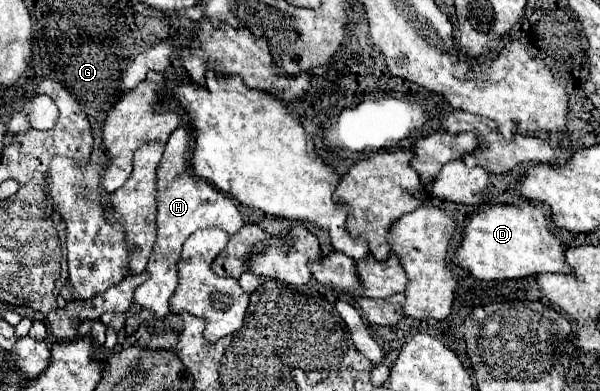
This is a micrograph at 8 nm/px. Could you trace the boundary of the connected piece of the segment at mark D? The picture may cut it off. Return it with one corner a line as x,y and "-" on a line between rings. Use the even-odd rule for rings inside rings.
532,204
490,206
476,210
464,224
464,232
452,254
452,262
470,272
476,280
526,278
544,272
570,274
570,266
564,262
564,246
548,230
546,212

